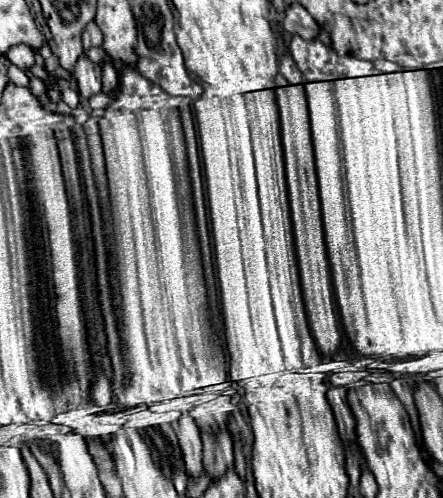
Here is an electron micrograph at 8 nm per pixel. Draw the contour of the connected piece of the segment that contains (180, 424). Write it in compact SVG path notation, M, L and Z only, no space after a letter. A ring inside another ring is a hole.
M182 414L176 422L174 422L174 432L180 440L180 448L182 448L182 458L184 458L184 466L186 466L186 474L188 478L200 478L202 476L202 440L200 440L200 428L196 426L196 422L188 416Z

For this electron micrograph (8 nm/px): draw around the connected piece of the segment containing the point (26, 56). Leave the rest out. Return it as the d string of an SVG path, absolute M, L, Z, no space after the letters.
M28 44L12 46L12 48L6 52L6 56L10 58L12 64L16 64L16 66L22 68L22 70L28 70L28 68L36 62L36 52L34 52L34 48L28 46Z

